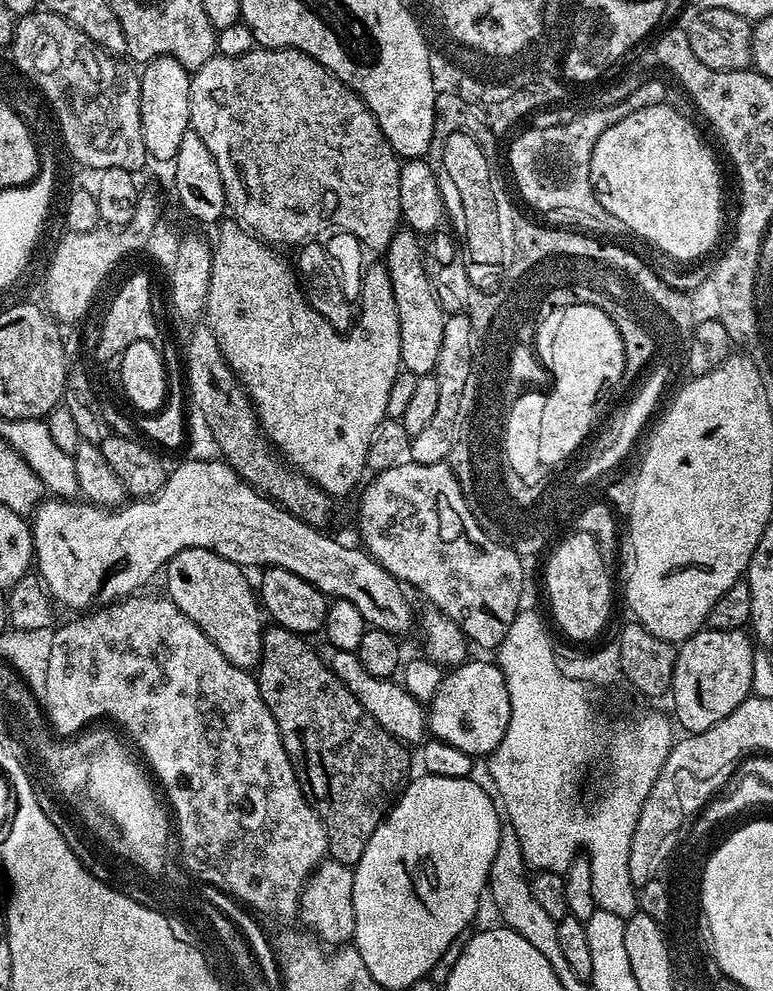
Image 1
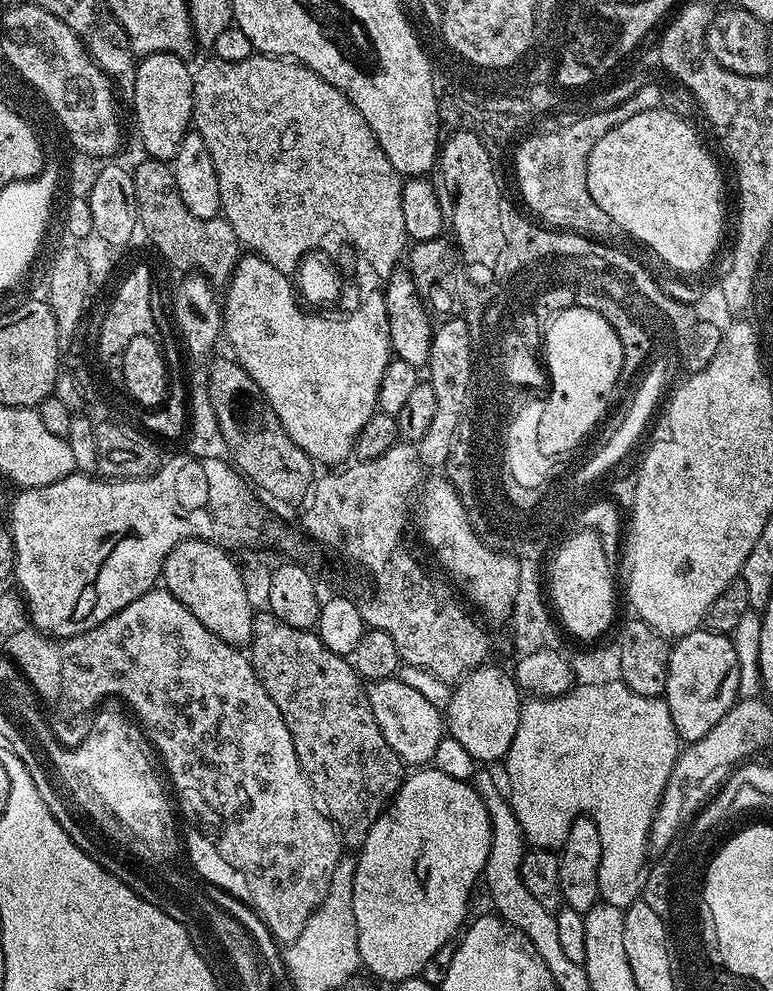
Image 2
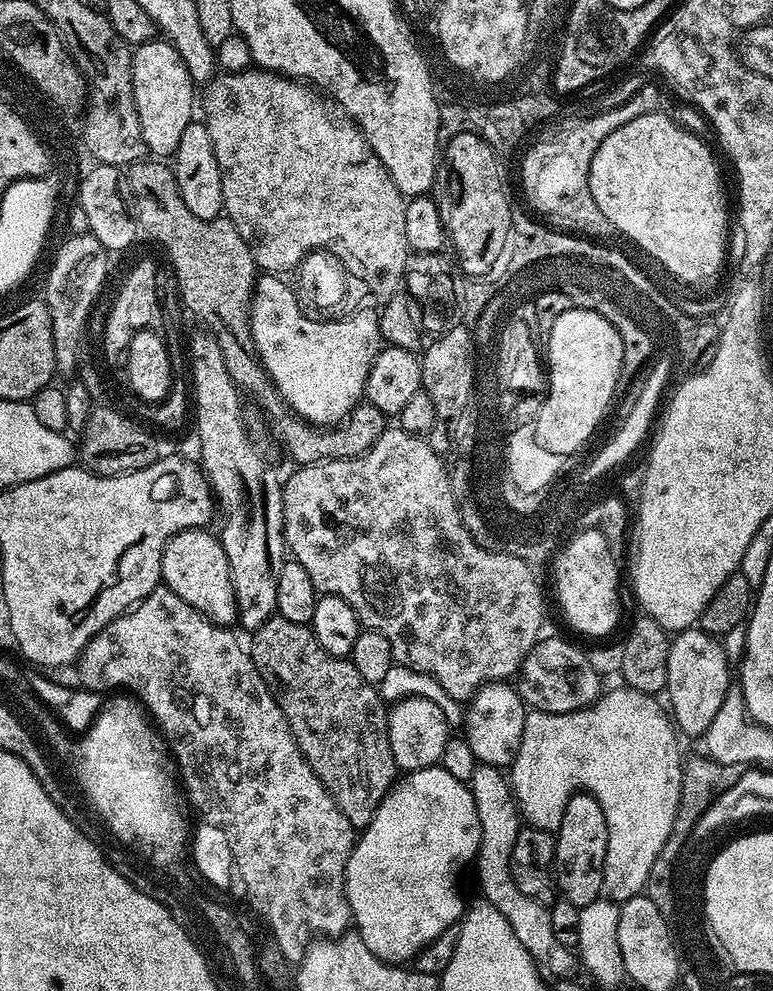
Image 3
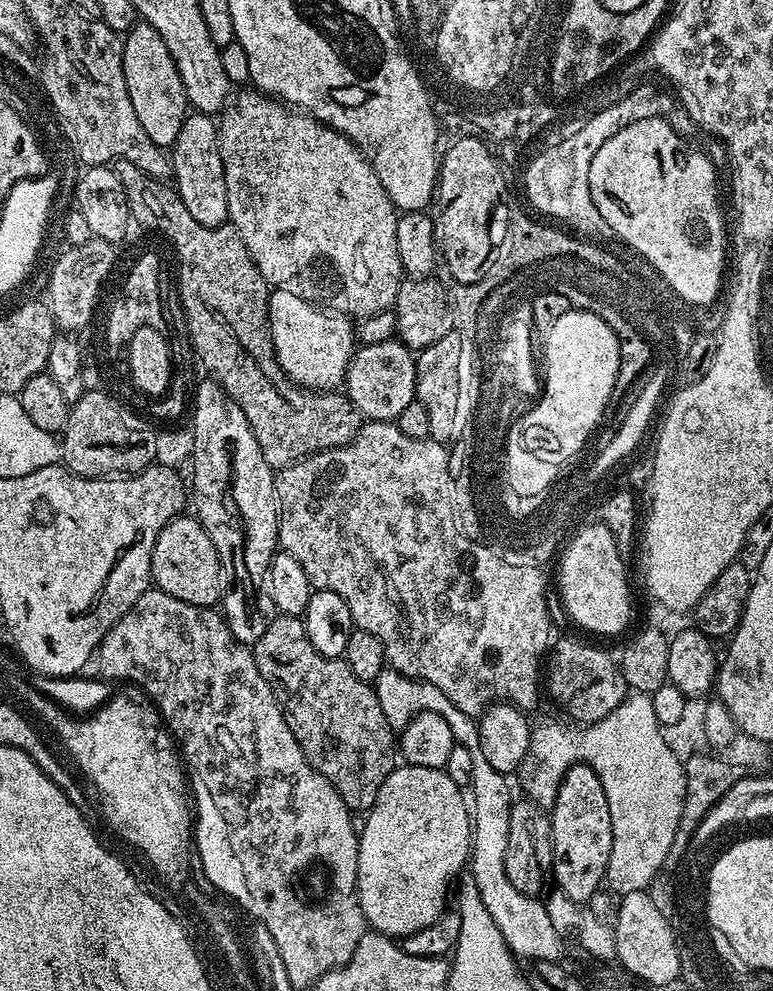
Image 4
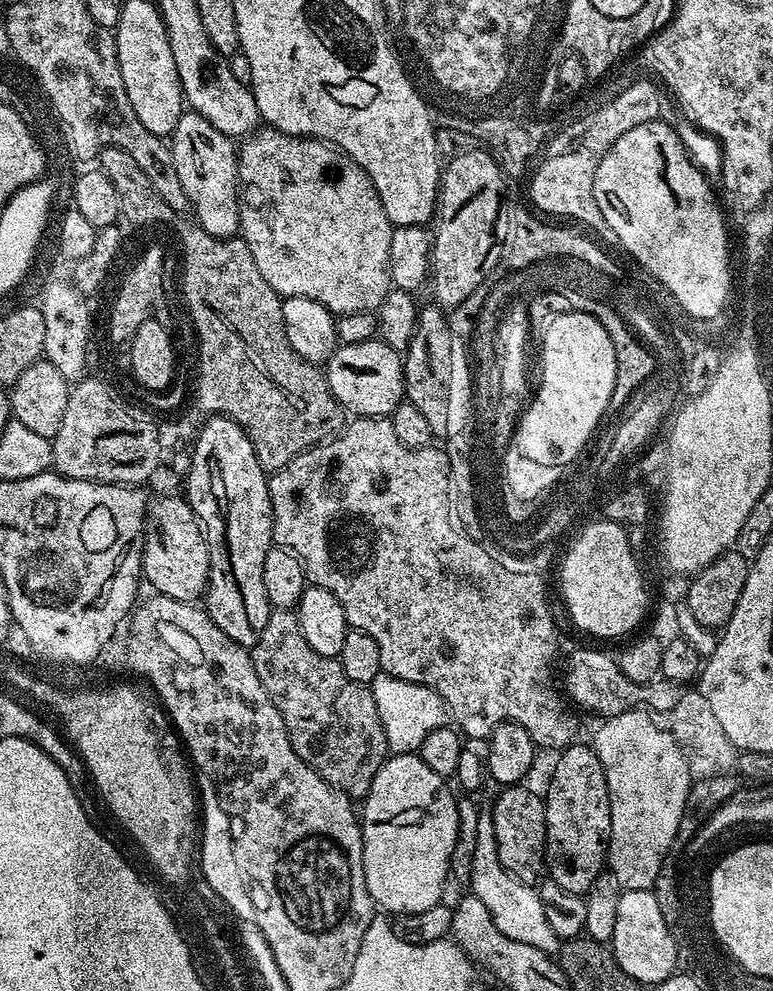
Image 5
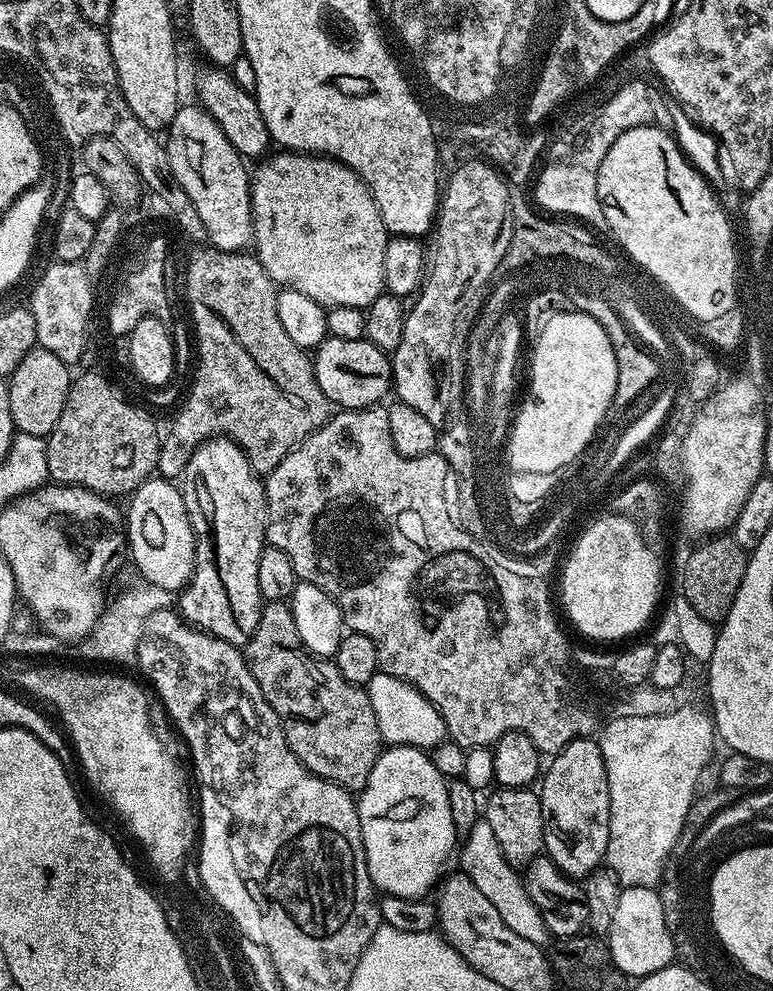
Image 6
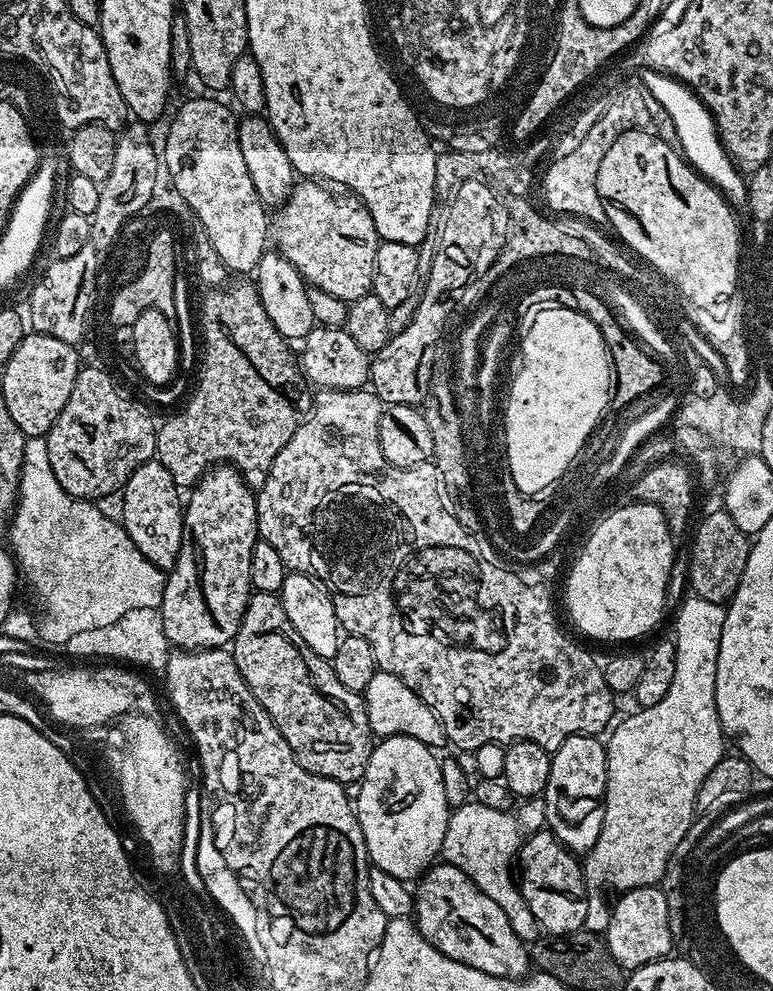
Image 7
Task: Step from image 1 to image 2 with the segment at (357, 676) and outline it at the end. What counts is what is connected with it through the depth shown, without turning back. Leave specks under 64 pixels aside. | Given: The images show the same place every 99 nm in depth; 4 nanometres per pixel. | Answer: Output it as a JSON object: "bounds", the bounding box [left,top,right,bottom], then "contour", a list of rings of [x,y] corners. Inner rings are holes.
{"bounds":[367,678,446,766],"contour":[[[398,678],[373,680],[367,685],[370,710],[374,710],[374,722],[382,730],[382,738],[398,754],[401,765],[428,766],[438,750],[438,742],[446,735],[446,720],[441,709],[435,708],[418,690],[406,686]]]}

